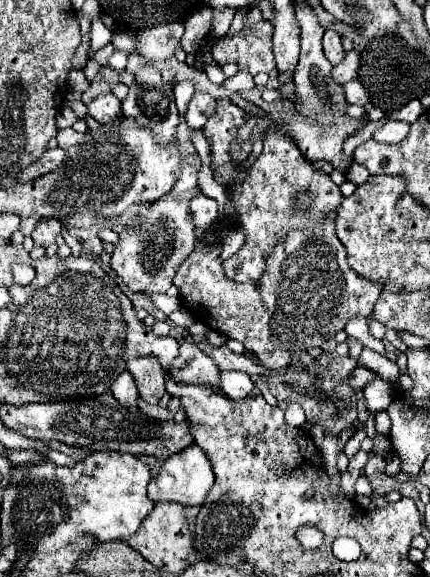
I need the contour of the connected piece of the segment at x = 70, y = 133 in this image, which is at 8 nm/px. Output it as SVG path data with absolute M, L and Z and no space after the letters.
M68 127L68 129L60 129L56 139L60 143L60 149L66 151L66 149L70 149L74 143L78 143L82 139L82 133L76 133L72 127Z

